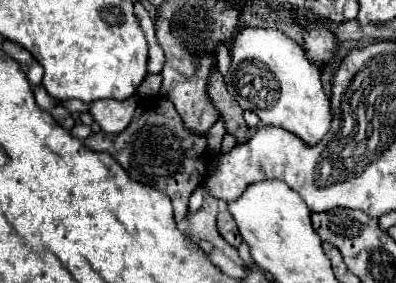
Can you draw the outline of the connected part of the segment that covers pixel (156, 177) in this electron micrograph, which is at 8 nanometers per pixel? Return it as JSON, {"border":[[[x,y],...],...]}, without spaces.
{"border":[[[155,98],[155,102],[151,104],[153,110],[135,110],[133,120],[123,132],[91,134],[85,140],[85,146],[95,152],[111,154],[131,178],[165,192],[173,202],[175,220],[179,222],[189,214],[187,202],[191,192],[201,186],[207,176],[207,168],[211,162],[207,152],[207,140],[205,136],[189,134],[183,128],[181,116],[173,108],[173,102],[169,102],[167,98]]]}

